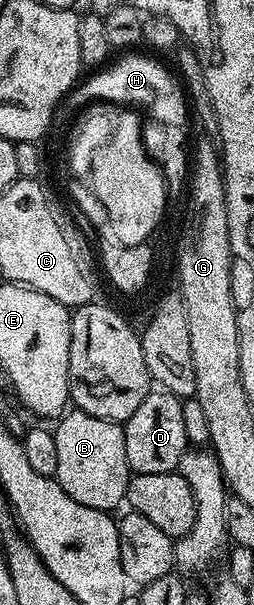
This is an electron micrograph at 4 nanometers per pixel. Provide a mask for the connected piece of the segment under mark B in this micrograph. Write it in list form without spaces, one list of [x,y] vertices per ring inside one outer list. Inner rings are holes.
[[[71,409],[54,424],[53,430],[57,441],[57,473],[53,477],[61,489],[65,489],[73,501],[89,509],[114,512],[114,507],[124,502],[126,486],[133,474],[125,457],[123,427],[108,419]]]

